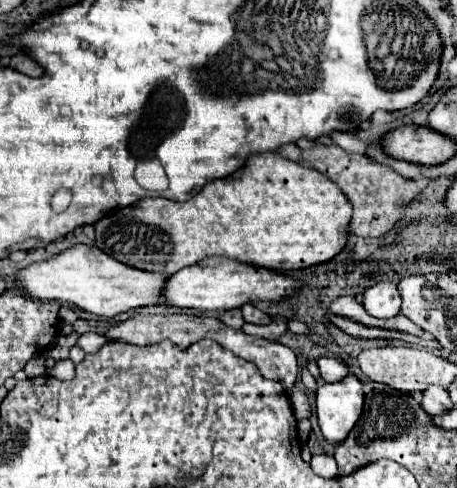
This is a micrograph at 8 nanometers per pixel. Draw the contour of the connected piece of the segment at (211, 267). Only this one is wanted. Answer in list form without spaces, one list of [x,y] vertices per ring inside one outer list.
[[[208,257],[198,261],[198,265],[188,265],[178,273],[170,275],[164,283],[164,291],[160,301],[166,307],[178,309],[198,309],[198,311],[228,311],[234,307],[242,307],[244,303],[252,303],[258,299],[278,301],[284,295],[290,295],[298,285],[276,271],[260,269],[254,265],[238,263],[228,257]]]

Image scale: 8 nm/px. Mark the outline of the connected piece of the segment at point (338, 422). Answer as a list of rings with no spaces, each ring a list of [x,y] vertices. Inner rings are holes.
[[[346,375],[336,383],[322,383],[316,391],[316,413],[322,435],[328,443],[342,443],[358,421],[364,405],[362,383],[354,375]]]

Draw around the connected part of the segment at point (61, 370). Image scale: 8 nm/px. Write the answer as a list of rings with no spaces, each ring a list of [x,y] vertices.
[[[62,359],[62,361],[56,361],[54,367],[48,367],[46,369],[48,375],[56,377],[56,379],[72,379],[74,377],[74,363],[70,359]]]

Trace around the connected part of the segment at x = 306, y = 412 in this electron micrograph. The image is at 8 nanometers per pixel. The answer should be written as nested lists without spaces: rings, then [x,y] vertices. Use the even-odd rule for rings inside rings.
[[[298,387],[290,389],[288,391],[288,397],[290,397],[290,403],[292,403],[292,409],[294,409],[294,415],[296,419],[304,419],[304,417],[310,417],[310,405],[306,401],[306,393]]]

